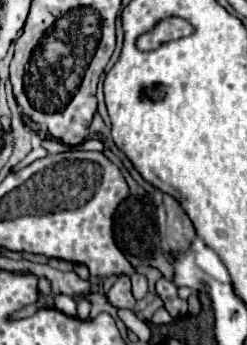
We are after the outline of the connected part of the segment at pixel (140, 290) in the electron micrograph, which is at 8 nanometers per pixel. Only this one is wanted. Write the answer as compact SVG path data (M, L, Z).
M134 273L130 279L132 279L132 293L134 293L134 297L142 299L148 293L148 279L144 275L140 275L140 273Z

